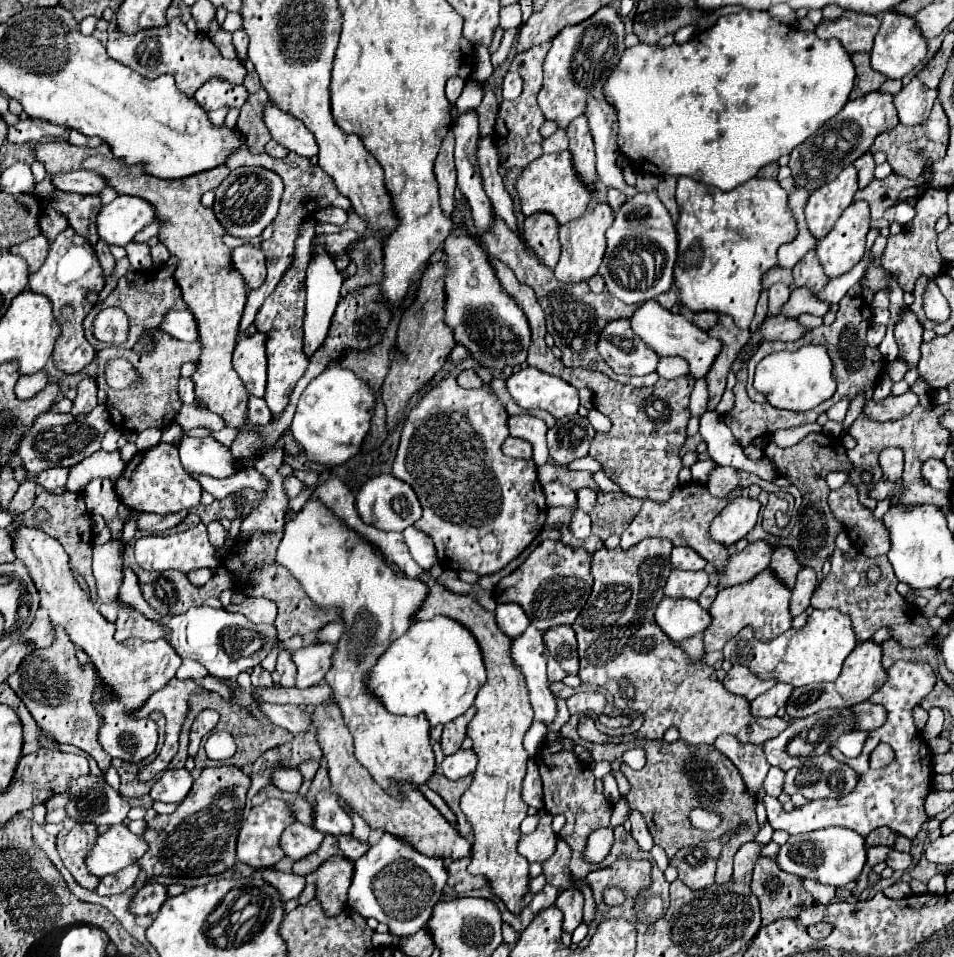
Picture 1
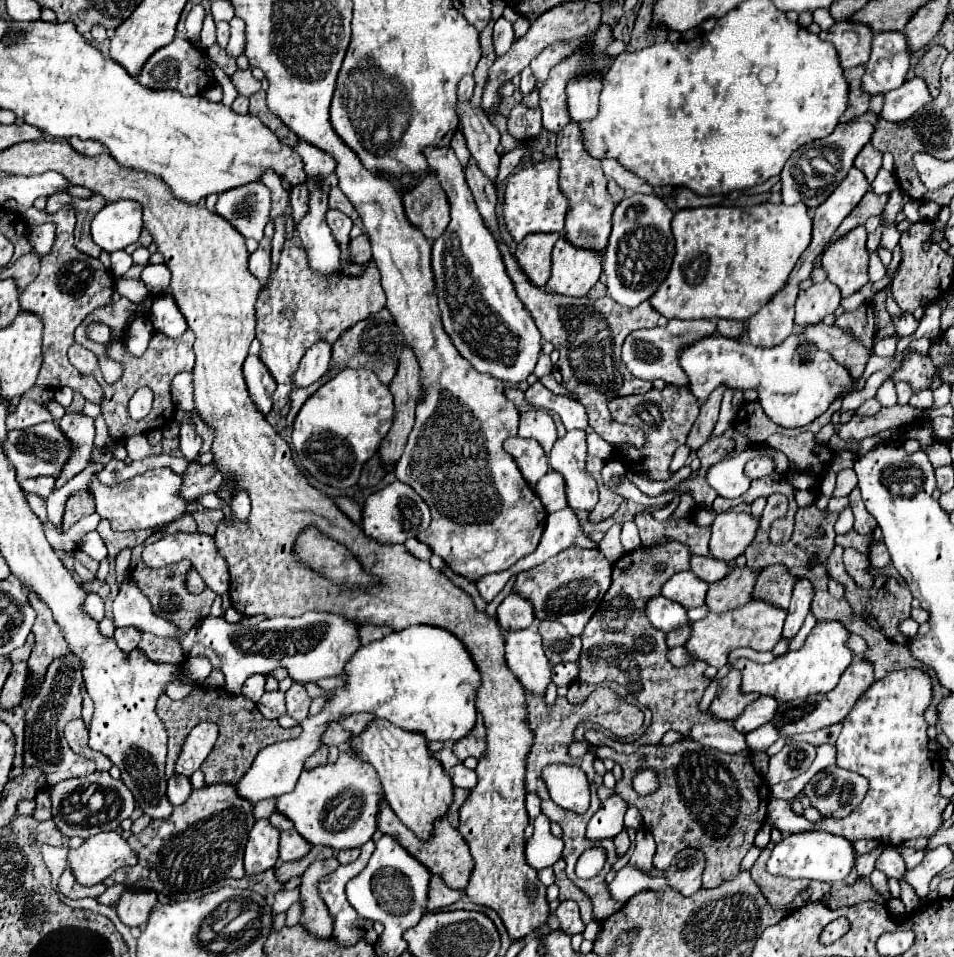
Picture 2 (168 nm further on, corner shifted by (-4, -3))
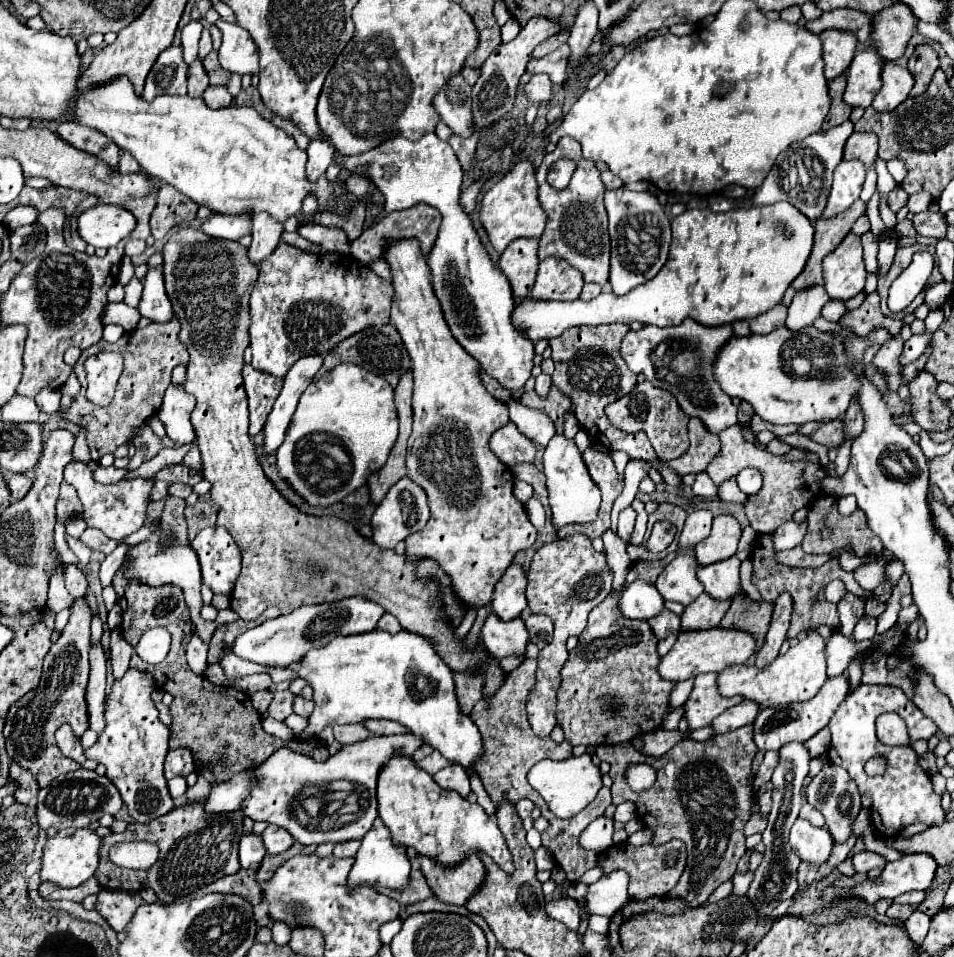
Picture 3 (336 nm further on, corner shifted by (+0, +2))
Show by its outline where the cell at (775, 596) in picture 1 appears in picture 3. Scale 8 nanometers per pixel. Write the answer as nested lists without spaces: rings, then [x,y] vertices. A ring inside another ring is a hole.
[[[711,628],[711,630],[681,630],[675,646],[659,664],[659,674],[665,680],[685,680],[703,672],[721,672],[729,664],[743,664],[755,650],[755,636],[739,628]]]

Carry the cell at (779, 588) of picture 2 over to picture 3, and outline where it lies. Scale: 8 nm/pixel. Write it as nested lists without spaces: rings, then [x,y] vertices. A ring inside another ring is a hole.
[[[743,590],[733,598],[729,612],[725,614],[725,618],[721,620],[719,626],[725,628],[743,628],[747,632],[751,632],[757,638],[757,648],[759,650],[763,646],[765,634],[769,630],[771,624],[771,616],[773,616],[773,602],[755,602],[751,600]]]

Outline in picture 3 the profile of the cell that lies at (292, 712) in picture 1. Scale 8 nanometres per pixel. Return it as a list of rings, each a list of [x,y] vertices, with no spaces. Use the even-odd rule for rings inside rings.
[[[337,724],[337,726],[333,726],[333,734],[339,744],[353,744],[353,742],[359,742],[369,736],[369,732],[363,724]]]

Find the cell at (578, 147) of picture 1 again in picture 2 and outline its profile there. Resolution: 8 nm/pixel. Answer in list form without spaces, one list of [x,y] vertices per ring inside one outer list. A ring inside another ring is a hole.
[[[575,121],[567,123],[567,127],[557,135],[557,159],[561,163],[561,193],[569,199],[569,211],[565,215],[565,227],[561,235],[575,247],[603,253],[611,233],[611,213],[615,203],[607,193],[607,179],[603,175],[601,163],[585,151],[581,131]]]

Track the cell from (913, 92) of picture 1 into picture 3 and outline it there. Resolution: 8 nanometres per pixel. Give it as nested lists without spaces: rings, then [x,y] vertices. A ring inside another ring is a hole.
[[[887,62],[883,66],[881,76],[883,76],[883,88],[875,96],[871,106],[877,112],[891,112],[901,102],[905,102],[909,98],[909,92],[915,84],[915,78],[913,78],[913,74],[909,74],[907,68],[901,68],[901,66],[891,64],[891,62]]]

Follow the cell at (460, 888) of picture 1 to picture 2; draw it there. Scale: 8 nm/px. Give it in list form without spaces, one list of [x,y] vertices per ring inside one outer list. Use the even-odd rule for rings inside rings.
[[[431,875],[431,879],[429,879],[429,909],[427,911],[449,907],[451,903],[459,901],[463,895],[465,895],[463,891],[445,887],[445,883],[439,875]]]

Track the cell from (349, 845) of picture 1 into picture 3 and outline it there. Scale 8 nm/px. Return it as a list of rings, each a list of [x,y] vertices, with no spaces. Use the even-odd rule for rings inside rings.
[[[353,840],[353,842],[337,844],[335,850],[333,850],[333,854],[335,854],[337,858],[349,858],[349,856],[355,856],[357,850],[359,850],[359,844],[361,844],[361,840]]]

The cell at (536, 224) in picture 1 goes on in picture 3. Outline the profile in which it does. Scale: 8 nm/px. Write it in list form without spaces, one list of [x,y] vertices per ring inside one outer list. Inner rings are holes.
[[[519,238],[517,242],[511,242],[501,254],[499,268],[511,282],[515,298],[527,298],[531,294],[539,266],[537,246],[537,238]]]

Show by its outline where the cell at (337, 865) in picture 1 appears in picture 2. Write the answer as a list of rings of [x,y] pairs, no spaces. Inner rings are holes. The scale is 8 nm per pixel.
[[[335,857],[323,859],[323,861],[315,861],[313,865],[307,867],[305,875],[301,875],[301,905],[303,905],[303,913],[299,923],[317,939],[329,939],[331,931],[333,931],[333,921],[329,917],[329,911],[325,909],[319,891],[317,891],[317,883],[323,875],[335,871],[339,867],[339,861]]]

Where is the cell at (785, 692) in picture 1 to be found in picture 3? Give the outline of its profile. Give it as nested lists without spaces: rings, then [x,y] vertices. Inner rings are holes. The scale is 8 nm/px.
[[[743,700],[741,704],[725,710],[721,716],[717,716],[717,720],[713,720],[713,728],[717,734],[725,734],[725,732],[737,730],[745,724],[753,724],[759,710],[761,710],[761,706],[757,706],[757,702]]]

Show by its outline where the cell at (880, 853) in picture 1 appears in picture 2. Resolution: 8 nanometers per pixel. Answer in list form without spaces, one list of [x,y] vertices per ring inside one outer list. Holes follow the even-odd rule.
[[[879,845],[879,847],[871,849],[869,853],[857,857],[857,861],[855,861],[855,869],[857,869],[857,875],[859,875],[859,877],[869,877],[869,875],[873,873],[873,869],[875,869],[875,861],[877,861],[877,857],[881,855],[881,851],[883,851],[883,847]]]

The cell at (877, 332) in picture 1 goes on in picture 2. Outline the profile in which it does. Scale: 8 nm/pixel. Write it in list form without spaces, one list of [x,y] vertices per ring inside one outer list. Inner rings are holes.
[[[895,337],[879,339],[875,343],[875,355],[879,355],[879,357],[893,357],[895,355],[895,347],[897,347],[897,339]]]

